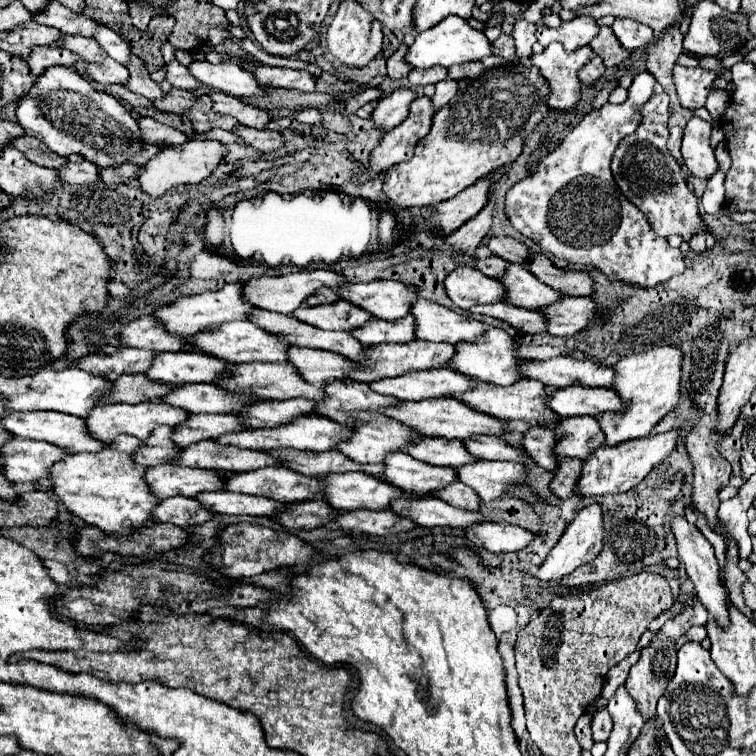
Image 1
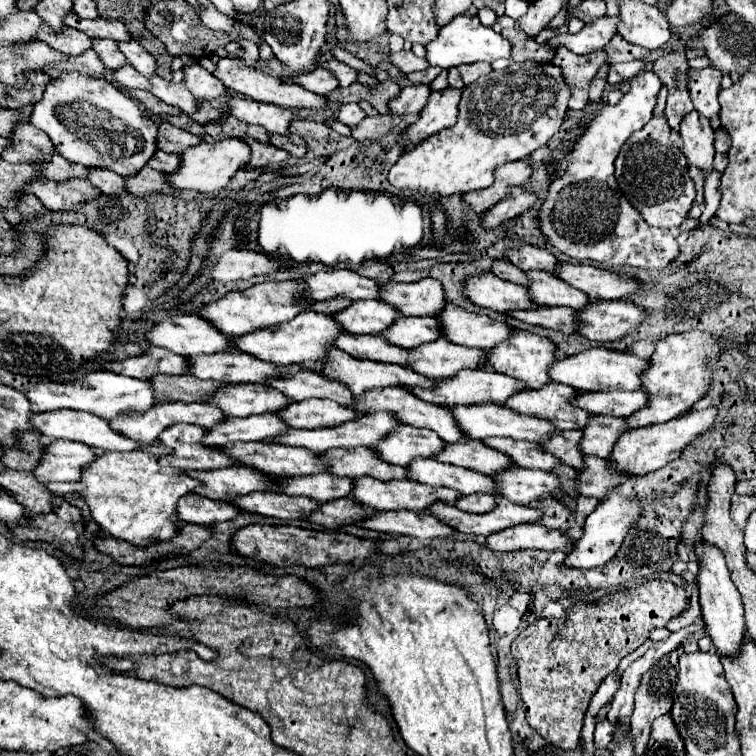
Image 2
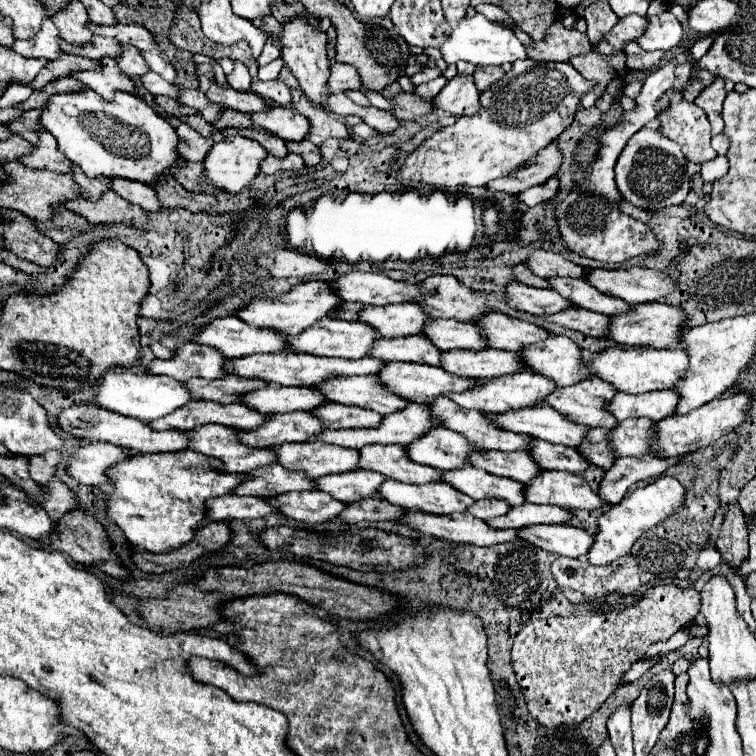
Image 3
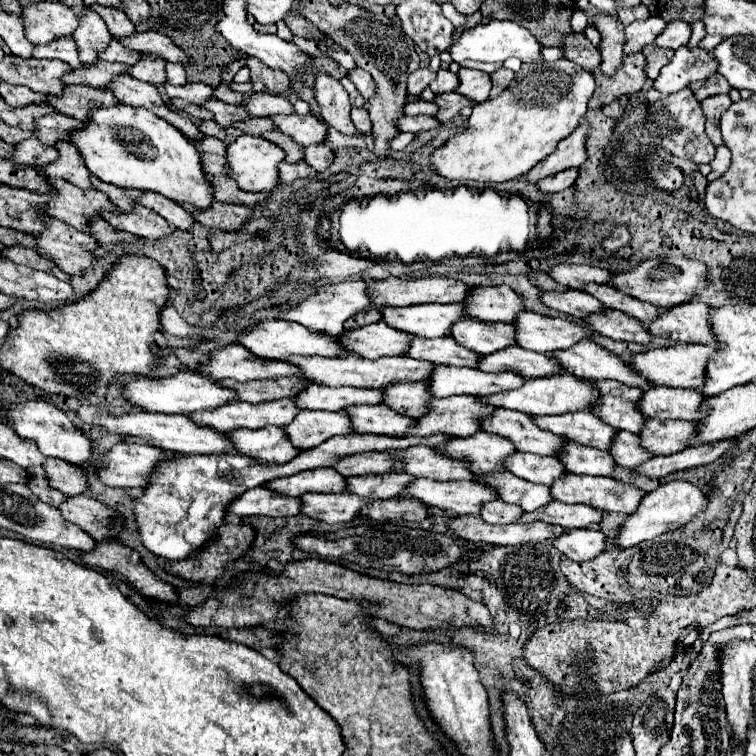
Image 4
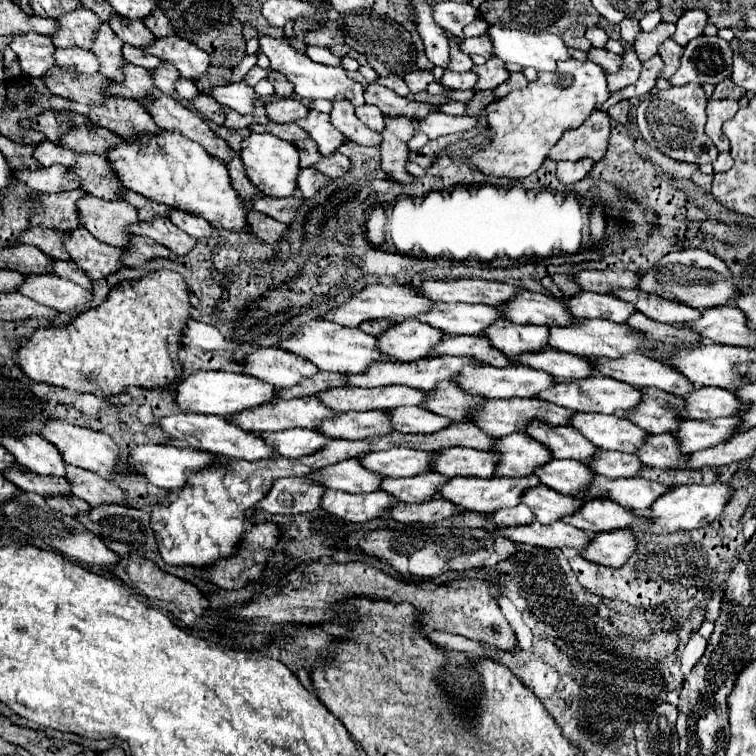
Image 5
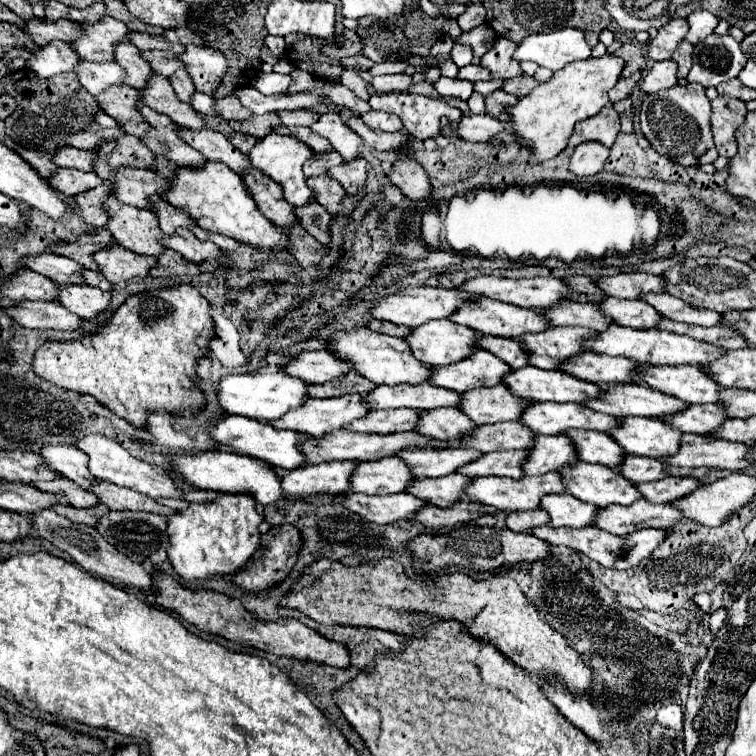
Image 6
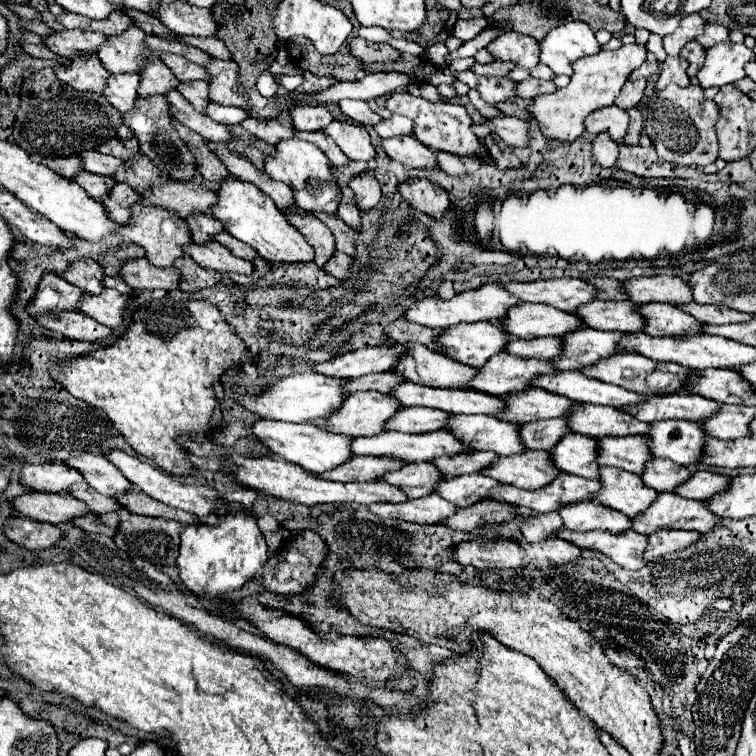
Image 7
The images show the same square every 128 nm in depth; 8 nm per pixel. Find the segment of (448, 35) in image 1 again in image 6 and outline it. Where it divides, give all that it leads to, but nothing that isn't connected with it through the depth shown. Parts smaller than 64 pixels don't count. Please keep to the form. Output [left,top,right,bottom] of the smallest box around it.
[512,28,592,70]

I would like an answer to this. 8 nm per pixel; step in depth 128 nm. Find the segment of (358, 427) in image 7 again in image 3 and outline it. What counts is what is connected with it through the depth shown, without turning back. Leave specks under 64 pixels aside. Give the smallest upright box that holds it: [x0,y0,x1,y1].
[150,402,266,430]

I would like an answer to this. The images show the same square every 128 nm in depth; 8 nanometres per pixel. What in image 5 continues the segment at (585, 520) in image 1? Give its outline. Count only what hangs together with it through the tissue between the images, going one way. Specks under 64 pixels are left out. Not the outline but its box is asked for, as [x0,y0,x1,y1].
[646,484,732,534]

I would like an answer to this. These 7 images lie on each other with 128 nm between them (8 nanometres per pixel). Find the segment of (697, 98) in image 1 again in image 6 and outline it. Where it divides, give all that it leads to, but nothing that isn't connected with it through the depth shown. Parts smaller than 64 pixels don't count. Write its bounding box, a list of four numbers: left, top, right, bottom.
[710,96,748,160]

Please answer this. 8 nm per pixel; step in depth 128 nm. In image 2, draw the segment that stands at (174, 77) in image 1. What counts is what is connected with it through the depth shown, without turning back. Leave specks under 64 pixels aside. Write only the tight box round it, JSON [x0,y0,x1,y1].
[182,64,232,100]

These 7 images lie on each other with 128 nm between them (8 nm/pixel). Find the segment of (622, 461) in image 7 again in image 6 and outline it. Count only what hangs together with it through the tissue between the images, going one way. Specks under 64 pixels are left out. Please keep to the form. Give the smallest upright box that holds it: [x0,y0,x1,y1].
[564,430,624,466]

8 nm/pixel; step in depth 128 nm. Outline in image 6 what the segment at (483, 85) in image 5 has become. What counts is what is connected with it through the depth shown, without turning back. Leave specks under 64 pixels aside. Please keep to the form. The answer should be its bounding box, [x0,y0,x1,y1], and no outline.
[480,38,524,80]

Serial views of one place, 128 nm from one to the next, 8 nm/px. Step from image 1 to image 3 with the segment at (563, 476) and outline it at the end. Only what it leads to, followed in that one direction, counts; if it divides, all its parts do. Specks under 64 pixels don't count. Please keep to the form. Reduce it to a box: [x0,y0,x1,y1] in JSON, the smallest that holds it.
[598,454,680,504]

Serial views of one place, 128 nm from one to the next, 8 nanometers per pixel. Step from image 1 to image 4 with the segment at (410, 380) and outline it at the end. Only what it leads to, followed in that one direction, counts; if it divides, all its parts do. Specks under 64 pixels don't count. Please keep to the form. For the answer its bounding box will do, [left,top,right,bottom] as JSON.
[480,372,596,416]

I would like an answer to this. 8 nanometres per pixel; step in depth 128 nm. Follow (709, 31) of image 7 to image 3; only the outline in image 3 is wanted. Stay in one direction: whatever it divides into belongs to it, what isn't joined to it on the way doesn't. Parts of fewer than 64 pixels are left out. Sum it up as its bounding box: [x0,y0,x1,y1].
[634,12,682,52]

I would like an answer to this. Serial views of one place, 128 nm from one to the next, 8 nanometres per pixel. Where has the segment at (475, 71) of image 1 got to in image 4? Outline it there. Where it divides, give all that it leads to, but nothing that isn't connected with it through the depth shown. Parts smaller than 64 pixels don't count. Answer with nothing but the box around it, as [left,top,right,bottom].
[490,68,514,98]

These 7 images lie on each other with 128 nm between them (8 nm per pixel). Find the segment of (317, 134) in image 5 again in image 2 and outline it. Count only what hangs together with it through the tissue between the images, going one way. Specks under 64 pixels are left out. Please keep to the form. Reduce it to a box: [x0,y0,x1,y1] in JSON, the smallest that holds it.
[226,98,292,134]

